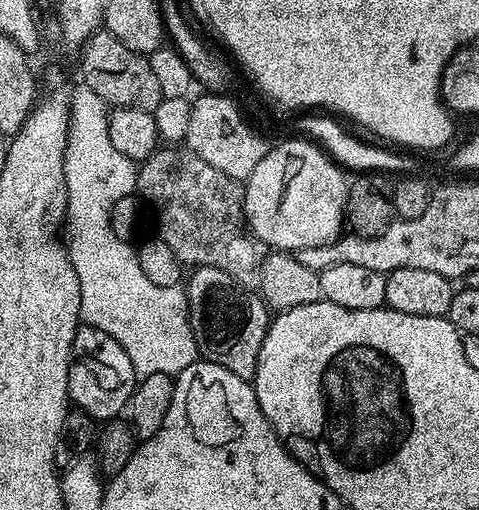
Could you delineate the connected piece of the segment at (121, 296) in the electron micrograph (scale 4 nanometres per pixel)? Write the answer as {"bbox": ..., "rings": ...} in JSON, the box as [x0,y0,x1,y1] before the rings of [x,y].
{"bbox":[65,87,199,378],"rings":[[[86,87],[74,90],[71,99],[71,122],[65,147],[67,188],[65,244],[69,259],[73,263],[73,271],[77,271],[77,279],[81,283],[79,319],[82,324],[97,327],[97,331],[105,331],[105,335],[113,335],[113,339],[117,339],[117,343],[125,347],[125,355],[129,355],[129,363],[133,363],[136,378],[166,373],[178,375],[199,357],[199,348],[193,339],[187,314],[187,291],[183,287],[157,287],[157,283],[149,283],[145,271],[141,271],[136,246],[130,241],[117,239],[113,231],[111,226],[113,203],[136,192],[137,165],[125,155],[121,155],[117,147],[113,147],[113,142],[109,139],[108,112],[109,106],[101,99],[101,95]]]}

